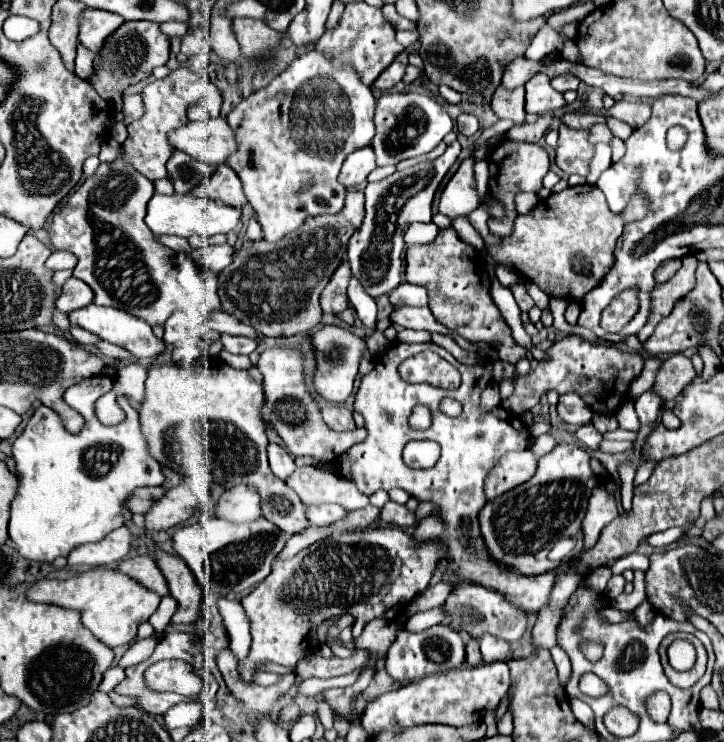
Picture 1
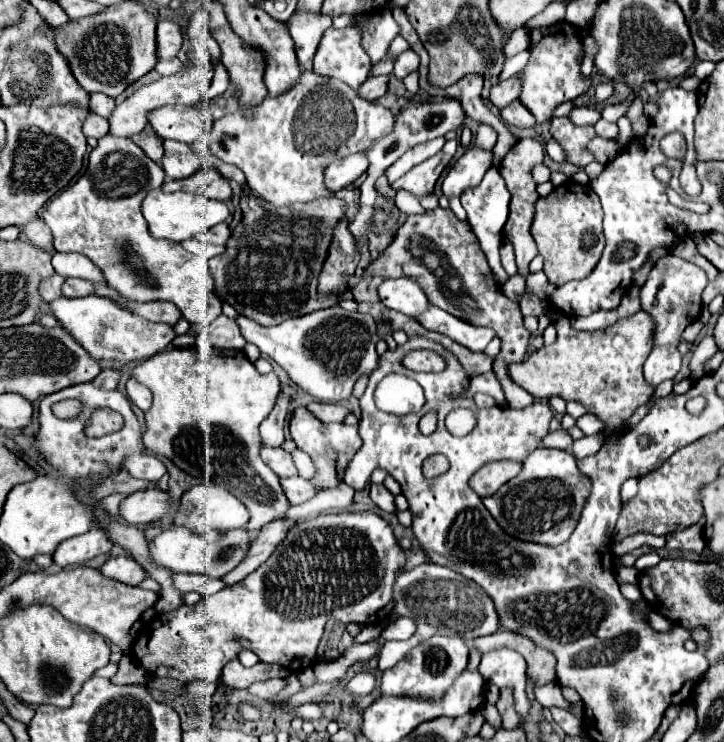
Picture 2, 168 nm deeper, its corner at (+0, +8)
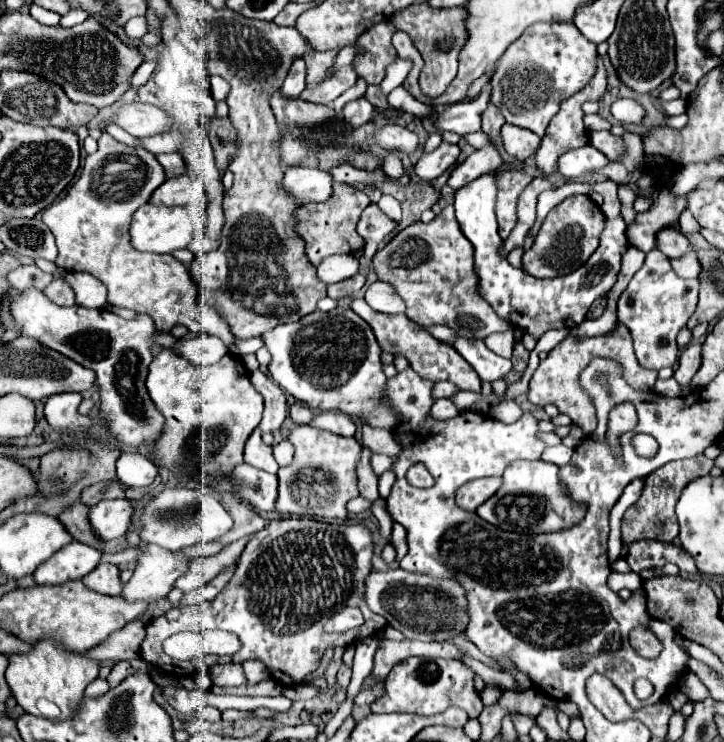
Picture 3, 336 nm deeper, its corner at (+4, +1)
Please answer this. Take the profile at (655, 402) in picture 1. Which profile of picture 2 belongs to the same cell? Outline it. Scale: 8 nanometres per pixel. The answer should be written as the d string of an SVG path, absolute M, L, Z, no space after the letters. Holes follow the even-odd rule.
M677 256L661 258L655 268L649 272L647 282L641 288L643 310L649 312L655 320L655 348L651 350L645 362L645 380L653 388L657 388L665 380L673 380L681 368L681 354L677 352L677 344L681 340L683 330L695 322L701 314L701 292L707 286L707 276L695 264L681 260Z

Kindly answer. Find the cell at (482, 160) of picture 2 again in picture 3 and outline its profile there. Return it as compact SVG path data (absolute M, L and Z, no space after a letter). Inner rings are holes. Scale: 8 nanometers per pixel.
M489 143L483 149L477 149L473 155L469 155L463 163L459 163L453 169L447 185L457 191L457 189L465 187L467 183L471 183L473 179L477 179L477 177L481 177L485 173L497 171L501 165L503 165L503 159L499 155L497 145Z

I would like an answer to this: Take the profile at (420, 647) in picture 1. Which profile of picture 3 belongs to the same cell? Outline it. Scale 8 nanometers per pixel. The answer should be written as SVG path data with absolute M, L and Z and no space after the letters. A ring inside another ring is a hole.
M409 657L397 663L387 679L387 695L377 699L371 705L373 713L419 713L433 715L441 713L447 707L455 705L467 711L469 719L479 717L483 711L483 703L479 693L473 687L475 673L459 661L453 659L425 659L425 657Z

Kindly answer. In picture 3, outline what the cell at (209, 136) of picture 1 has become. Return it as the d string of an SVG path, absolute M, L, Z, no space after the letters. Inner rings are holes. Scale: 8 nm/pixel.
M129 103L117 109L113 115L113 123L131 133L133 137L151 137L159 133L167 133L173 127L173 117L169 117L165 111L161 111L155 105L147 103Z

